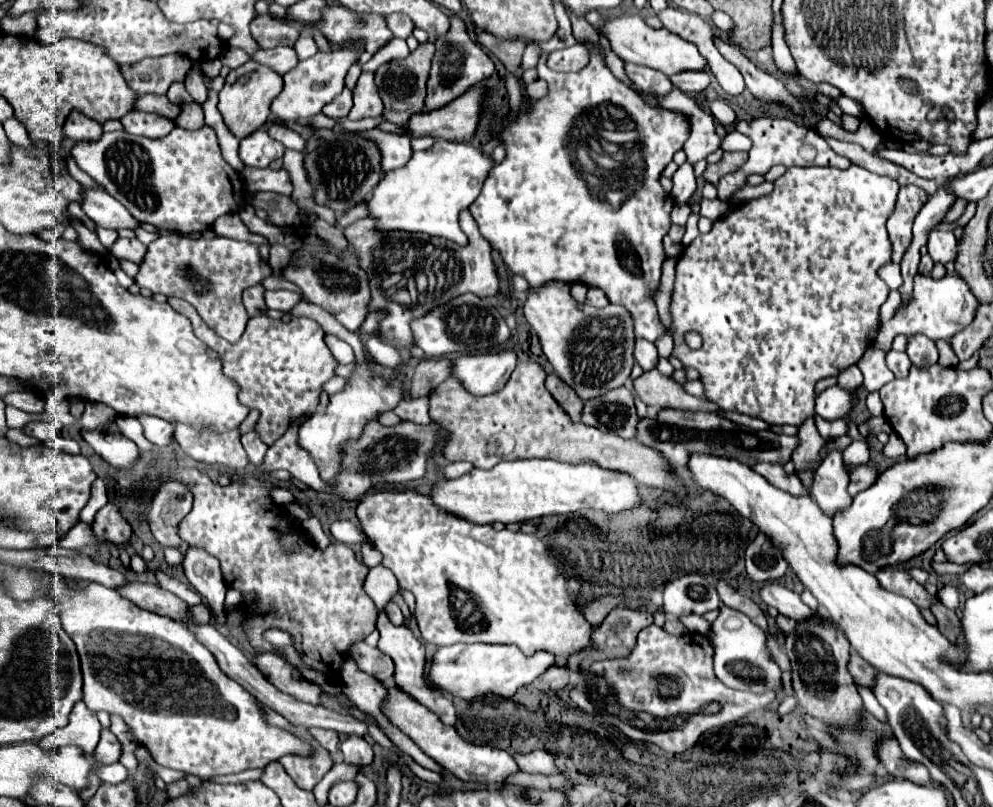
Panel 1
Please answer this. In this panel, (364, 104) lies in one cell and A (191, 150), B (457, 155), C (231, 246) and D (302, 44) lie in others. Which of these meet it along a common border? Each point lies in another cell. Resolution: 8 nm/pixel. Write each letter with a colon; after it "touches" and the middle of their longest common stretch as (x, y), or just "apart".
A: apart
B: apart
C: apart
D: apart

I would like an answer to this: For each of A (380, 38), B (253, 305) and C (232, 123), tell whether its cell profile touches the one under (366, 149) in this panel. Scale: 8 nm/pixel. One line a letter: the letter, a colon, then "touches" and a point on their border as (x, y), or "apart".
A: apart
B: apart
C: apart

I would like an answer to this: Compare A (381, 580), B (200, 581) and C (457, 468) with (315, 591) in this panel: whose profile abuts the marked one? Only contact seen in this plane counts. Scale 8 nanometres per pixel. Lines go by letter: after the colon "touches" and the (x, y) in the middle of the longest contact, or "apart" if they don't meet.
A: touches (367, 593)
B: touches (216, 559)
C: apart

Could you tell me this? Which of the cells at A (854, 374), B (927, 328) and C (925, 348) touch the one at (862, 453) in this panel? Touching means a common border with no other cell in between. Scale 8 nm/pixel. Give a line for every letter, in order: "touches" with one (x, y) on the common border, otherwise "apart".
A: apart
B: apart
C: apart

